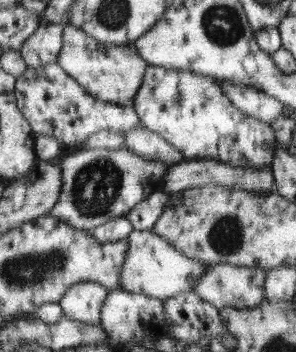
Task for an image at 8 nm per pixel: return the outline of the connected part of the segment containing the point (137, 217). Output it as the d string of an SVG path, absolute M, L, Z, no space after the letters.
M164 191L153 192L147 199L137 203L125 216L137 231L151 230L159 216L163 215L169 194Z

